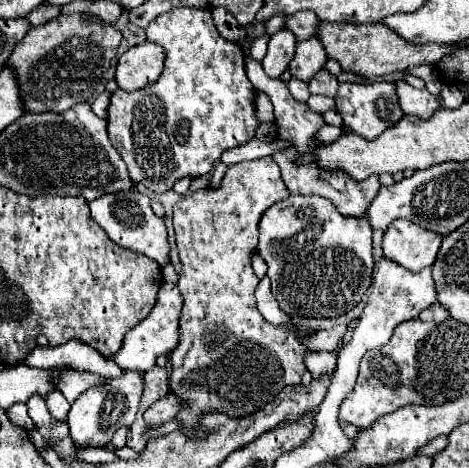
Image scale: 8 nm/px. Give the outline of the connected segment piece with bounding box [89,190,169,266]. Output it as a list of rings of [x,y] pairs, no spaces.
[[[117,192],[101,196],[89,202],[93,220],[107,232],[107,236],[121,248],[141,252],[161,266],[169,262],[169,244],[167,244],[167,230],[161,218],[157,218],[149,206],[149,198],[141,192]]]

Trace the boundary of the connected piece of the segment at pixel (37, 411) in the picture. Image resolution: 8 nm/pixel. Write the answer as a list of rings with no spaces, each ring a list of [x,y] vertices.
[[[31,398],[31,402],[27,402],[28,414],[31,416],[31,420],[35,422],[35,426],[47,426],[53,422],[51,418],[51,412],[45,404],[45,400],[42,398]]]

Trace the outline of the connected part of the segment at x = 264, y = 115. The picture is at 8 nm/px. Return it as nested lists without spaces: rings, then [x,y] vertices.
[[[255,92],[255,114],[259,124],[273,122],[273,104],[265,92]]]

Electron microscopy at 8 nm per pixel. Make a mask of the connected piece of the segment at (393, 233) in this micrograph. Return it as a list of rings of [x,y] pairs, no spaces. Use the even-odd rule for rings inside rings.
[[[395,220],[383,236],[383,254],[411,272],[433,266],[441,238],[409,220]]]

